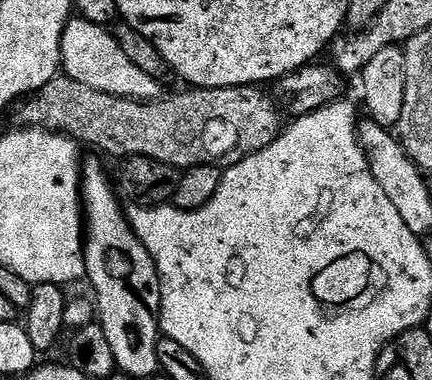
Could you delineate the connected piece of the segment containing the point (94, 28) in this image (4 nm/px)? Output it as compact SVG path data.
M79 16L66 24L62 36L61 72L76 79L76 83L85 83L95 91L104 91L104 95L116 95L133 101L156 101L164 93L163 82L152 79L152 75L147 75L142 68L135 67L128 55L124 55L120 43L107 26L88 23Z

